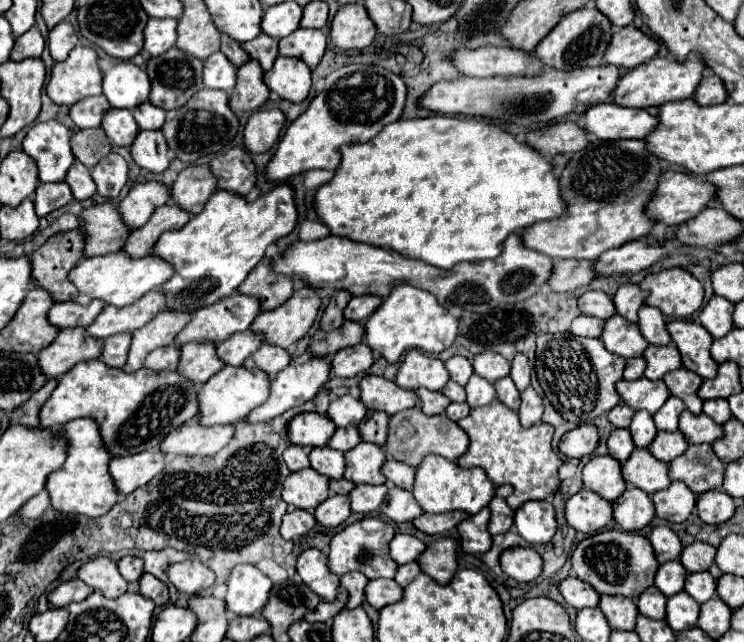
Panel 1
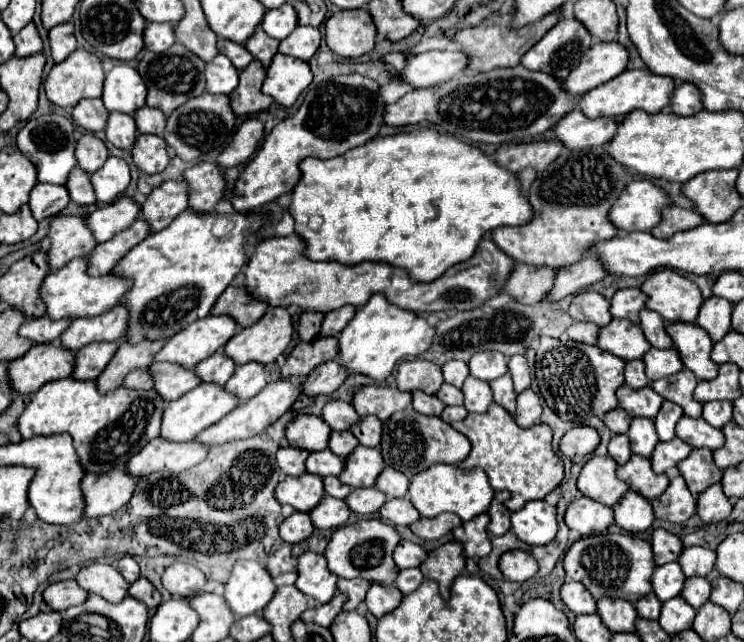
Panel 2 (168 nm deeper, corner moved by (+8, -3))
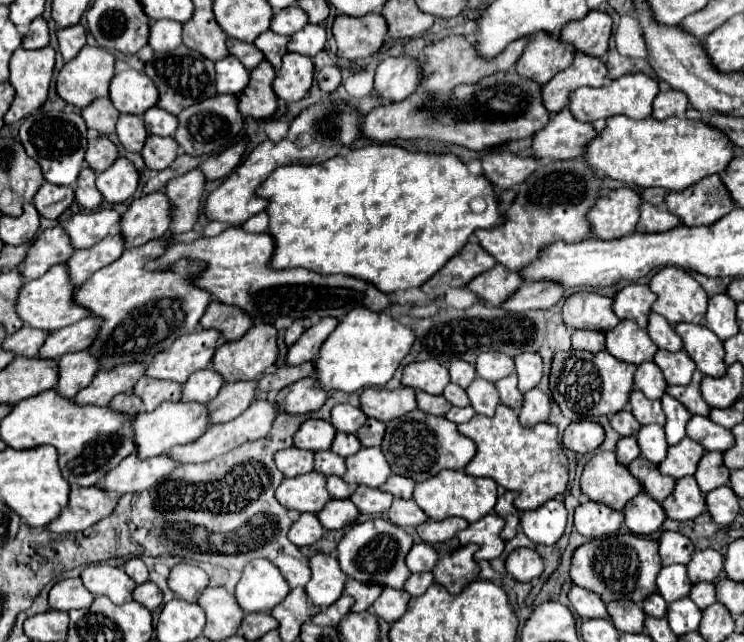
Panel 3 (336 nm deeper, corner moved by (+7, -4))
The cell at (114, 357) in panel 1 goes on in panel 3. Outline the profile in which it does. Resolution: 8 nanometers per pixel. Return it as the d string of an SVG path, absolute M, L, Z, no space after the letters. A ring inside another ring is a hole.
M71 352L59 358L59 382L57 394L63 398L73 398L81 388L89 386L97 372L97 360L87 352Z

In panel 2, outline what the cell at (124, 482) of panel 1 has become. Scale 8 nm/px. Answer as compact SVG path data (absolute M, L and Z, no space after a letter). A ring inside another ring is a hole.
M114 469L112 473L88 473L82 479L82 493L86 499L86 517L102 517L126 505L138 485L138 477Z

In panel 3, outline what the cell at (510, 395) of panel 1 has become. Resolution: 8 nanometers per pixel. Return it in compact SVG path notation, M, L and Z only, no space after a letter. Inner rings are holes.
M511 374L507 378L501 378L497 384L497 390L499 390L499 396L501 396L501 402L509 408L513 408L515 412L519 412L521 404L523 404L523 394L519 392L517 388L517 376Z

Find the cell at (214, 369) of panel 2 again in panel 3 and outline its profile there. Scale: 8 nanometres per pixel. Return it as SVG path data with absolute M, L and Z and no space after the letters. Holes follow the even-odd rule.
M211 368L197 370L183 384L181 400L183 402L201 402L201 404L207 404L209 400L215 398L215 394L219 392L219 388L223 384L225 384L223 378L215 370L211 370Z

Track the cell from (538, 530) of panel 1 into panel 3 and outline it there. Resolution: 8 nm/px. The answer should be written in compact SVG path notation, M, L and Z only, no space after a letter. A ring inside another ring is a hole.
M549 500L533 512L521 512L521 528L535 544L555 544L567 524L567 510L563 502Z

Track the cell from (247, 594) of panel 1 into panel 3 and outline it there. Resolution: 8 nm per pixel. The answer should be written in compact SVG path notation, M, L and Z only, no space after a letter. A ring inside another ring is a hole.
M257 558L249 562L243 570L243 576L237 584L235 596L243 612L271 612L279 602L289 594L287 580L265 558Z

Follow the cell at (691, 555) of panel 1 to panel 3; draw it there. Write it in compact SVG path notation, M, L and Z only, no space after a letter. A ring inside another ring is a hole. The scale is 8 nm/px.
M711 548L697 550L693 554L693 560L687 564L689 580L695 582L713 582L719 572L723 570L723 556Z

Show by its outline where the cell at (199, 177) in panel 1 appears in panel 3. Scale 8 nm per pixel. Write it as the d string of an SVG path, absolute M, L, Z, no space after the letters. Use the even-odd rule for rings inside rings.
M153 192L141 198L135 198L129 208L121 214L121 222L119 222L119 234L125 238L127 248L131 246L141 246L153 238L161 238L171 224L171 204L169 198L163 192Z

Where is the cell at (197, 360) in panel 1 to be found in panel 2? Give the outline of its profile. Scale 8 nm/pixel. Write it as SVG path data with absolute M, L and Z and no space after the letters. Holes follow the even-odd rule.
M168 361L152 363L150 371L154 375L154 389L166 401L182 397L184 393L192 391L196 385L202 383L200 377L196 377L196 373L192 369L184 369L182 365L172 365Z

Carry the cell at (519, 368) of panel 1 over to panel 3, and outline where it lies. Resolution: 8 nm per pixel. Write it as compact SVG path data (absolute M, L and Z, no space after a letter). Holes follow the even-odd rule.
M525 352L515 356L515 366L517 366L521 392L527 392L539 384L543 376L543 360L537 352Z

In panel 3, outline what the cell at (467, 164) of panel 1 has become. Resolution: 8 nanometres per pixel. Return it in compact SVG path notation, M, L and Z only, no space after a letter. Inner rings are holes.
M369 144L357 150L349 150L345 156L335 156L329 158L321 164L309 164L309 166L281 166L277 168L259 188L257 196L265 198L269 204L265 212L269 214L269 230L273 240L275 240L275 252L269 262L269 268L273 270L285 270L285 268L307 268L319 274L345 274L353 278L361 278L369 284L373 284L377 290L383 294L391 294L397 290L409 290L409 288L419 288L423 286L437 270L443 268L443 264L453 258L461 246L471 238L471 234L477 228L493 228L499 226L503 216L499 214L499 202L497 194L493 192L493 186L489 184L483 174L473 176L469 174L467 166L453 154L423 154L423 152L409 152L399 146L391 144Z

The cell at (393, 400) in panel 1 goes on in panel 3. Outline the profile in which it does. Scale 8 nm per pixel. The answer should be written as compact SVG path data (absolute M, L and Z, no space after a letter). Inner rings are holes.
M367 388L361 394L361 410L369 418L377 418L381 422L389 422L417 408L415 390L413 388Z

